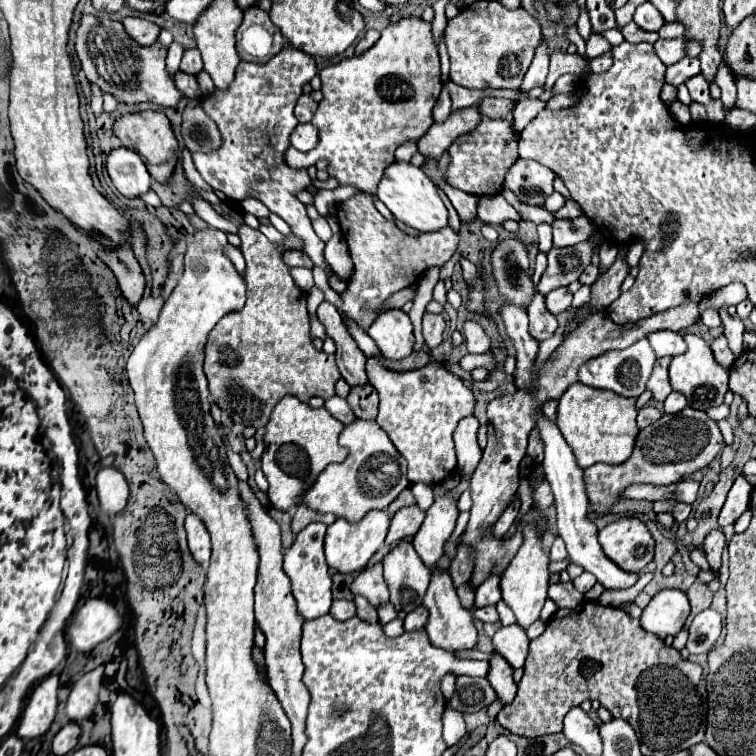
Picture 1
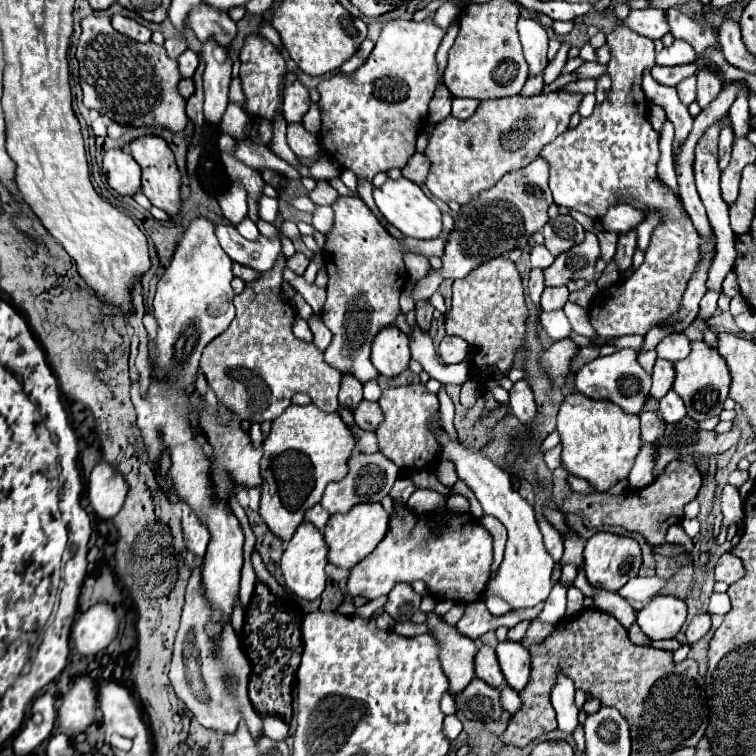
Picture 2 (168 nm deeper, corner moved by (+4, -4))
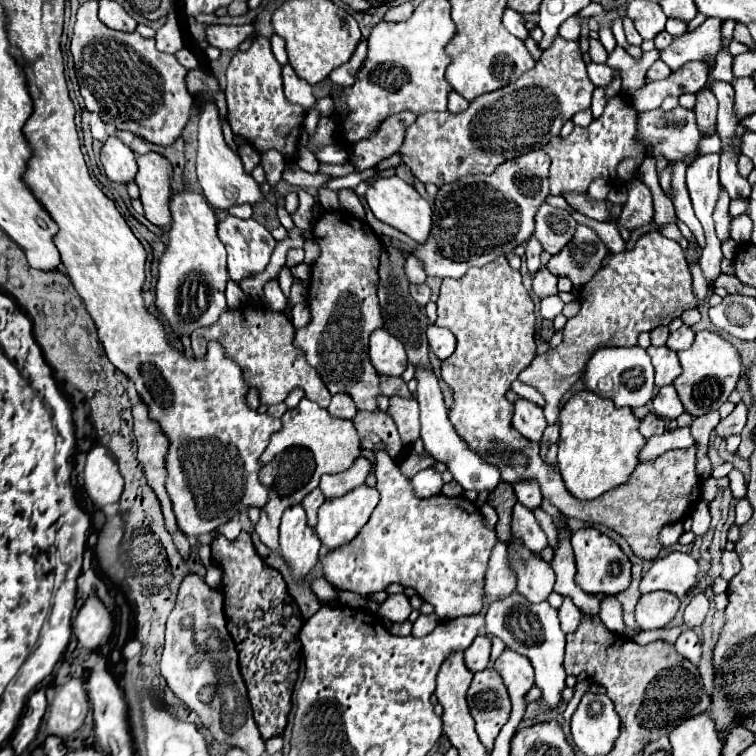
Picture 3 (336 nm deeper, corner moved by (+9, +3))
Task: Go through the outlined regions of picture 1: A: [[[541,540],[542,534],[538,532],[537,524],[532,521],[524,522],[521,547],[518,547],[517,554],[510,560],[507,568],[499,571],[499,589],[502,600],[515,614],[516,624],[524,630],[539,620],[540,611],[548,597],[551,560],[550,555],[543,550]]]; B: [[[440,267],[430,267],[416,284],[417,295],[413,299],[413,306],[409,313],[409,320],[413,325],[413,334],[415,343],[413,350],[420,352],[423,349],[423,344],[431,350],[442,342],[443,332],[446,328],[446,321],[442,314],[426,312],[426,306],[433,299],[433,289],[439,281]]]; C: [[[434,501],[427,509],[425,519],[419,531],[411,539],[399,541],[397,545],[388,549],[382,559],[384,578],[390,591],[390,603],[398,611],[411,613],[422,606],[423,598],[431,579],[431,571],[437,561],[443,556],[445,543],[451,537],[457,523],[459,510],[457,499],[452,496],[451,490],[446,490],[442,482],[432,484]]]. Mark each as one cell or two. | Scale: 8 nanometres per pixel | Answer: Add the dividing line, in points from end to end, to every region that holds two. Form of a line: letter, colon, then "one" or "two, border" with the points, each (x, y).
A: one
B: two, border (426, 312), (422, 316), (421, 321), (421, 334), (424, 338), (424, 343)
C: two, border (411, 539), (416, 554), (430, 571)

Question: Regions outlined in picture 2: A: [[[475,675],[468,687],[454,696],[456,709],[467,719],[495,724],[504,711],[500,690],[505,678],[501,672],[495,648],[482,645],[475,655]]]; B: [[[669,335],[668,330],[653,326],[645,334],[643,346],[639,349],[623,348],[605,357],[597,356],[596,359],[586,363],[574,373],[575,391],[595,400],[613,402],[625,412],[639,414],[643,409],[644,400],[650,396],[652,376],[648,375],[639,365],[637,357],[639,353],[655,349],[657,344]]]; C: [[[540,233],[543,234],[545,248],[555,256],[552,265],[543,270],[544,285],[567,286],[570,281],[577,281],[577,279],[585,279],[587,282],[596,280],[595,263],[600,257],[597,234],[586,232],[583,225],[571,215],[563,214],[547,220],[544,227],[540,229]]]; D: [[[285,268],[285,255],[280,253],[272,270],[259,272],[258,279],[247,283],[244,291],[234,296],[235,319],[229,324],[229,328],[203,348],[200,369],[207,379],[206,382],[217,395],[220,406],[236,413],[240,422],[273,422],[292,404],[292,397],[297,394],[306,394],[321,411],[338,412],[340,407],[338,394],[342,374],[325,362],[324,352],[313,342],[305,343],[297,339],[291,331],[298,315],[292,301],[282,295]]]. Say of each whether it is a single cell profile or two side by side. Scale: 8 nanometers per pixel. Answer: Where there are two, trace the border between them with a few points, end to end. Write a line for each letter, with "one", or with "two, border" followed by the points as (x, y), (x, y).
A: two, border (476, 677), (488, 684), (499, 690)
B: one
C: two, border (586, 232), (581, 242), (555, 256)
D: one

